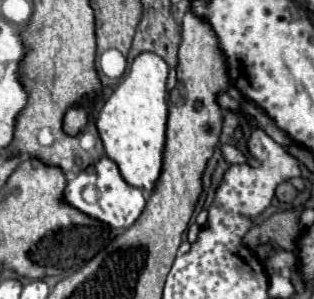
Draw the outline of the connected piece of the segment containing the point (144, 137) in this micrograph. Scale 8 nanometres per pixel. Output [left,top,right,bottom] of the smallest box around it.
[96,51,168,191]

